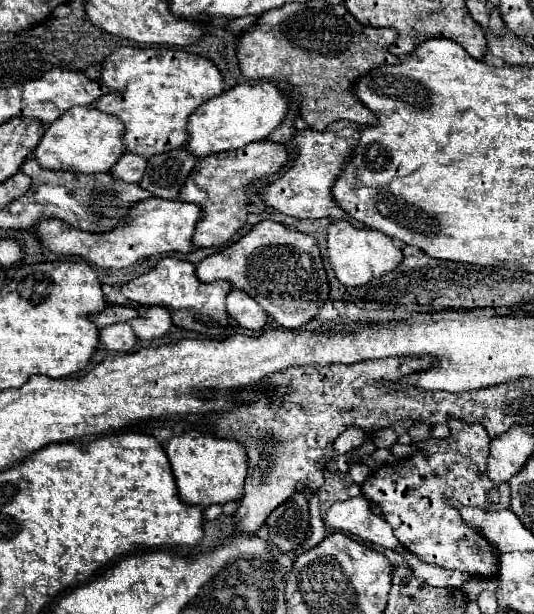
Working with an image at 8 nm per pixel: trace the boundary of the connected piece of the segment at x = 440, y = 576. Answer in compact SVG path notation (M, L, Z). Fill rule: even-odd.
M409 551L405 552L404 559L414 575L432 587L462 587L466 581L474 579L470 573L460 573L458 570L442 569L437 565L424 563Z

